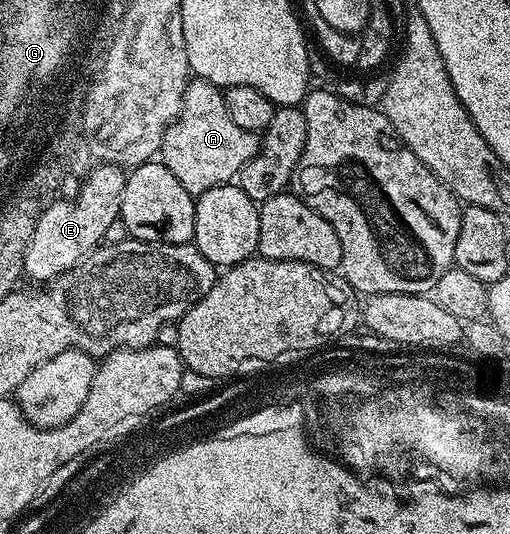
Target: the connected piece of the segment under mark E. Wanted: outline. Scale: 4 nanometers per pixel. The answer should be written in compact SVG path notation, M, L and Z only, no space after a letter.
M98 165L83 178L83 184L73 201L61 199L53 202L52 213L47 213L45 220L40 221L28 256L28 269L37 275L40 283L53 281L67 269L75 269L107 238L104 236L107 235L108 228L114 223L117 224L120 216L125 176L125 170L121 166Z

